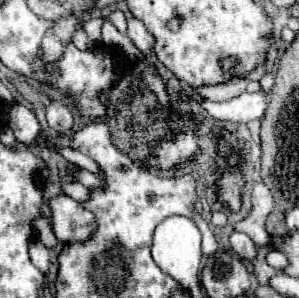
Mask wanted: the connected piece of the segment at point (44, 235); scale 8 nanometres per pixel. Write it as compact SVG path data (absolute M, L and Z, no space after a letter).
M46 217L36 219L34 227L36 227L36 237L38 237L38 241L40 241L40 243L44 243L44 245L46 245L46 247L50 247L50 249L58 247L58 241L56 241L54 231L52 231L52 227L50 227L50 223L48 223L48 219L46 219Z

